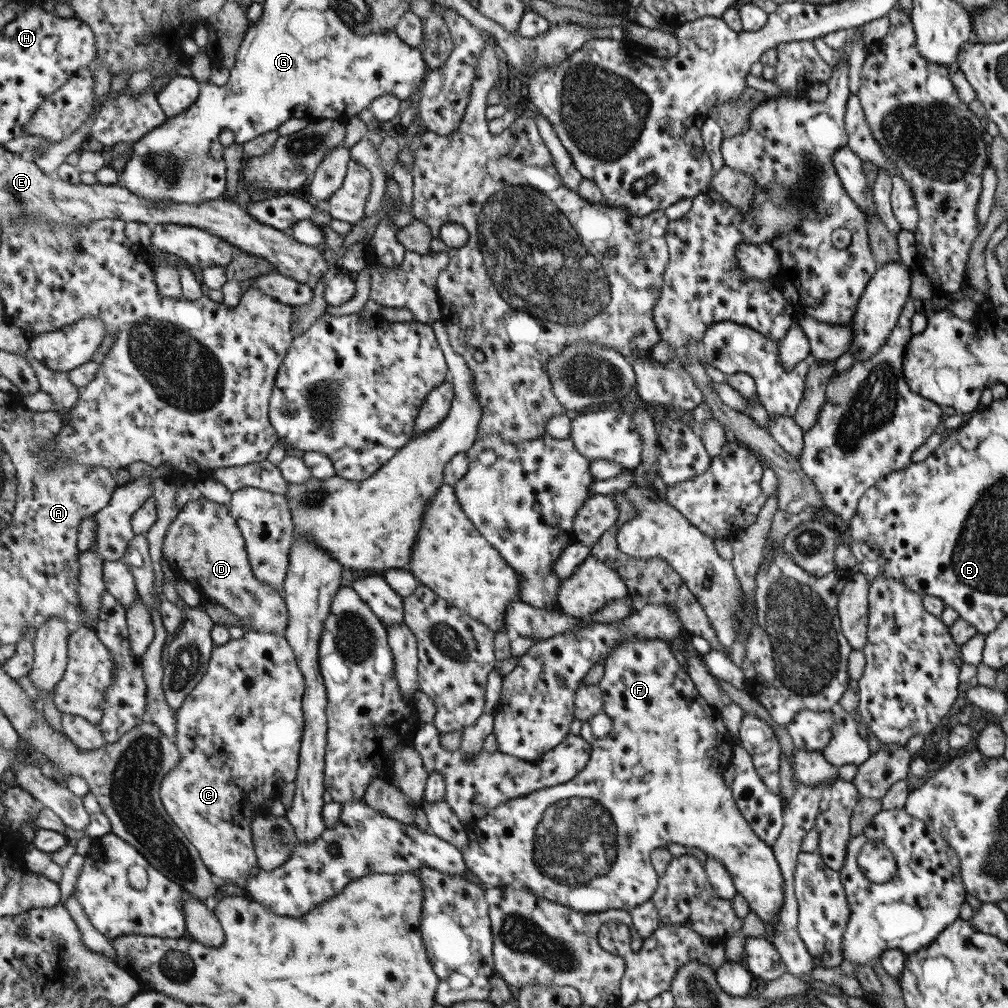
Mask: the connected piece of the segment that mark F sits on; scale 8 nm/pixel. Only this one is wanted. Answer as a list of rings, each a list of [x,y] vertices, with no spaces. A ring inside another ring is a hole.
[[[622,638],[622,641],[615,648],[612,648],[612,651],[609,652],[609,654],[604,658],[603,675],[596,685],[603,699],[602,710],[605,713],[605,716],[611,720],[611,730],[609,730],[605,736],[595,737],[591,733],[591,729],[589,728],[587,721],[583,721],[581,723],[578,735],[589,746],[589,761],[585,764],[585,767],[583,767],[583,771],[579,771],[579,773],[577,773],[577,775],[575,775],[572,780],[569,780],[564,784],[557,784],[551,788],[543,788],[539,791],[535,791],[533,794],[525,795],[522,797],[515,797],[514,799],[503,802],[495,808],[495,812],[491,812],[491,816],[487,816],[481,819],[481,821],[479,821],[479,823],[477,823],[475,826],[467,826],[467,834],[470,838],[470,845],[469,848],[467,850],[463,850],[463,852],[468,867],[472,871],[473,875],[477,877],[477,879],[479,879],[483,884],[486,884],[487,887],[490,888],[509,887],[509,885],[517,884],[520,887],[527,888],[527,891],[531,892],[531,895],[535,895],[539,898],[544,898],[545,900],[550,900],[551,902],[572,908],[577,912],[603,912],[605,910],[609,910],[610,908],[620,908],[621,910],[630,911],[632,908],[635,908],[636,906],[639,906],[640,904],[650,900],[651,895],[653,895],[653,892],[655,892],[657,888],[657,876],[653,870],[652,864],[650,863],[651,851],[655,850],[656,848],[666,848],[669,843],[675,843],[681,844],[681,846],[684,846],[687,850],[691,847],[700,848],[703,850],[703,852],[705,852],[707,857],[721,861],[723,866],[727,869],[727,874],[731,876],[731,882],[733,882],[733,888],[735,888],[736,894],[741,895],[746,900],[749,910],[755,912],[755,914],[760,918],[762,922],[768,921],[778,914],[780,908],[782,907],[783,875],[781,875],[781,872],[779,872],[777,861],[774,859],[772,853],[772,847],[767,846],[762,840],[759,840],[759,837],[755,836],[755,833],[751,830],[749,824],[747,824],[747,822],[743,819],[743,816],[741,816],[739,810],[737,810],[737,806],[735,806],[735,802],[731,794],[731,789],[729,788],[729,782],[726,781],[723,776],[726,772],[726,769],[731,767],[732,749],[734,748],[735,742],[728,734],[725,725],[723,725],[719,712],[707,704],[707,702],[699,695],[699,693],[697,693],[695,685],[693,685],[693,682],[689,679],[689,676],[685,670],[679,666],[679,663],[672,656],[673,654],[671,654],[668,641],[659,640],[658,638]]]

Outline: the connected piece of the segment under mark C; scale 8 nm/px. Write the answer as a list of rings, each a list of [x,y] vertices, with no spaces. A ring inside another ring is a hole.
[[[244,627],[243,630],[244,636],[240,639],[231,639],[227,644],[215,647],[210,658],[207,674],[202,678],[198,686],[191,691],[191,694],[187,695],[186,701],[183,702],[181,708],[175,712],[178,719],[178,727],[174,742],[179,746],[183,760],[179,763],[178,768],[175,768],[174,771],[169,772],[169,775],[165,776],[161,795],[163,805],[165,805],[167,813],[171,816],[174,824],[179,825],[186,837],[199,849],[203,862],[213,873],[213,876],[218,881],[235,883],[241,889],[247,890],[247,879],[251,877],[251,872],[258,868],[258,852],[256,851],[254,828],[251,823],[253,823],[253,819],[257,815],[269,812],[268,808],[265,807],[267,800],[280,798],[282,788],[287,783],[298,780],[302,742],[306,730],[306,717],[303,708],[304,695],[306,694],[306,677],[298,663],[294,648],[286,635],[258,631],[251,627]]]

